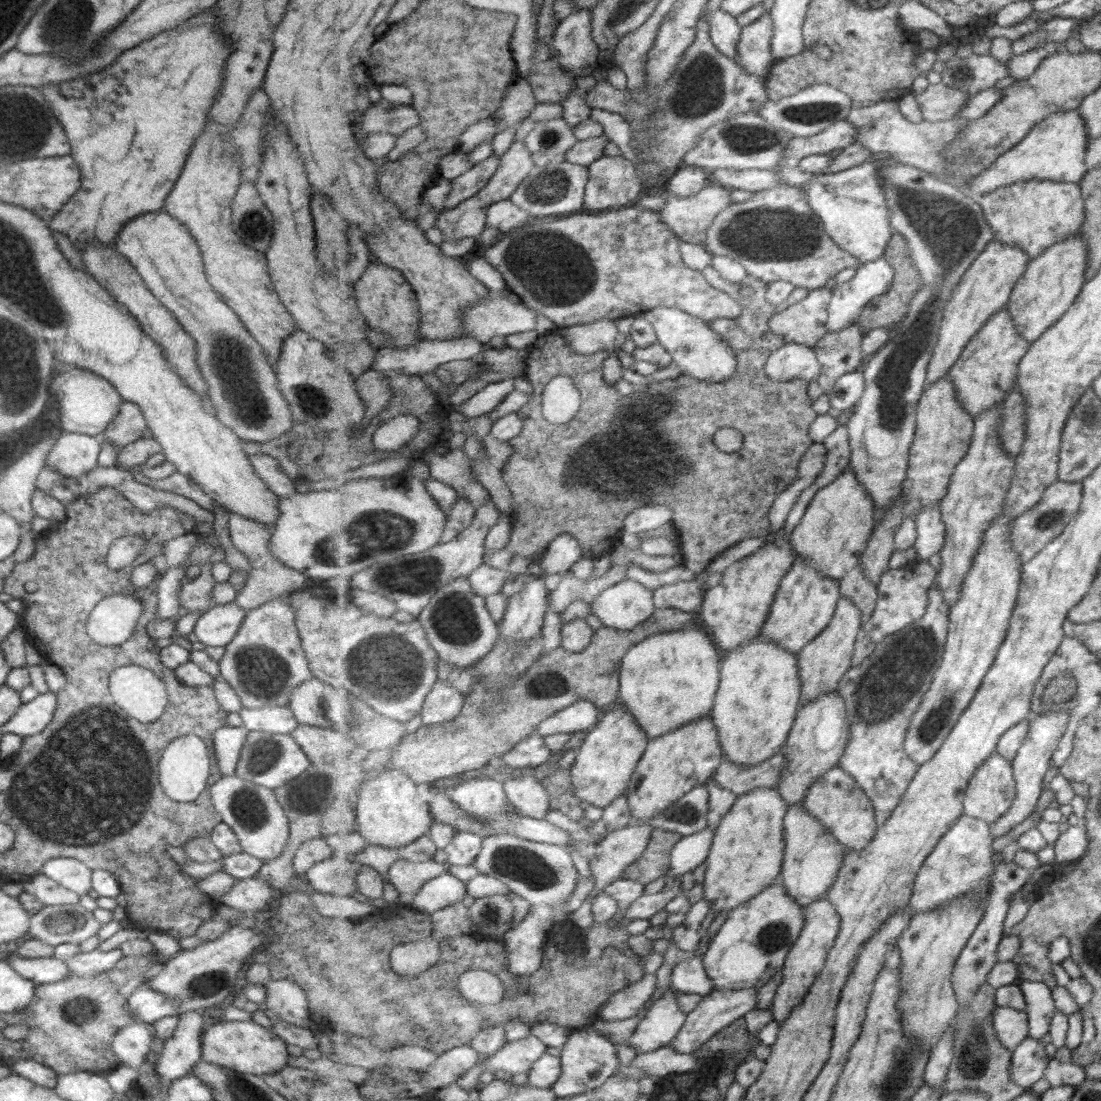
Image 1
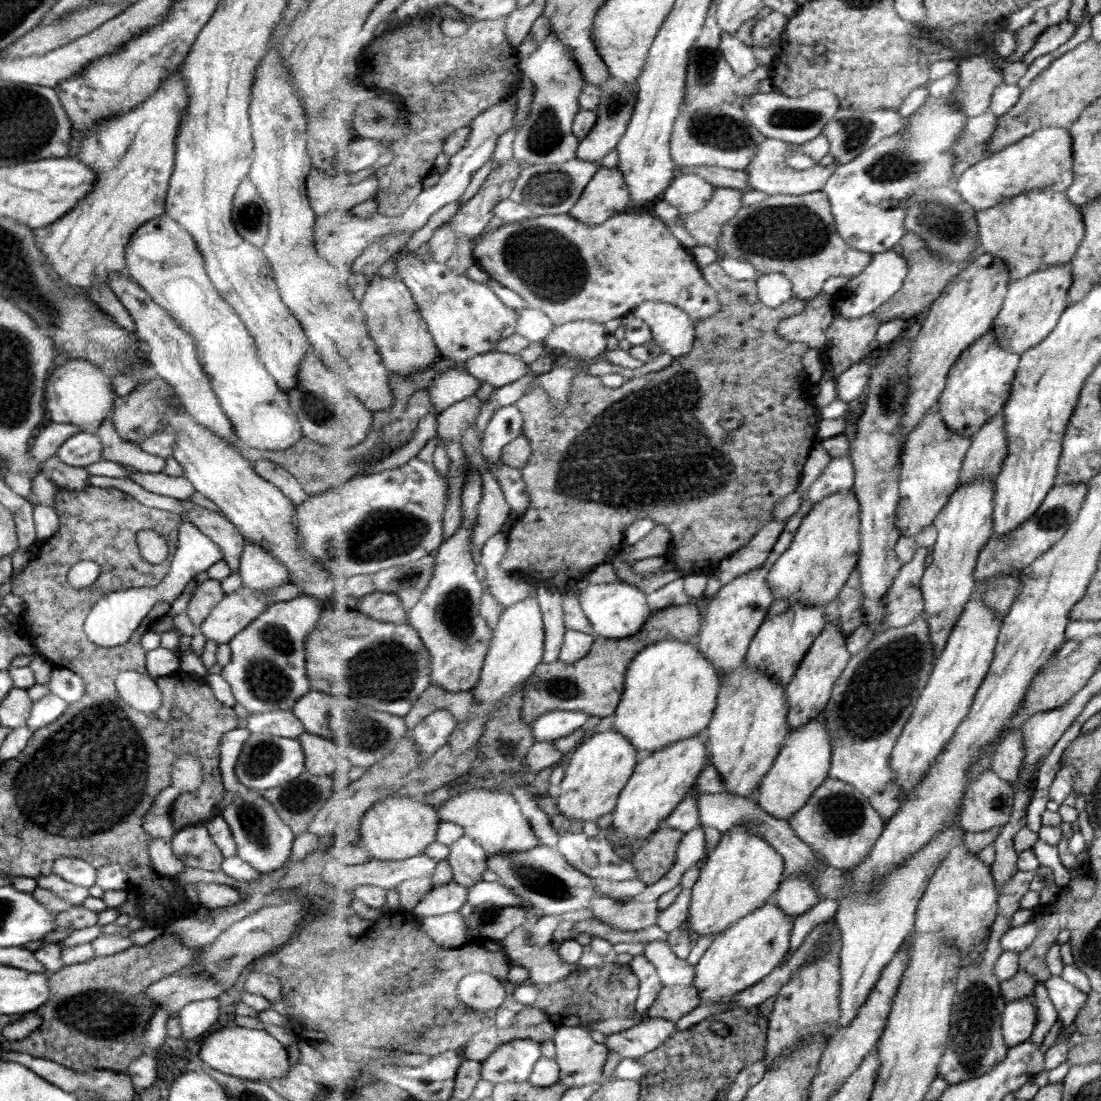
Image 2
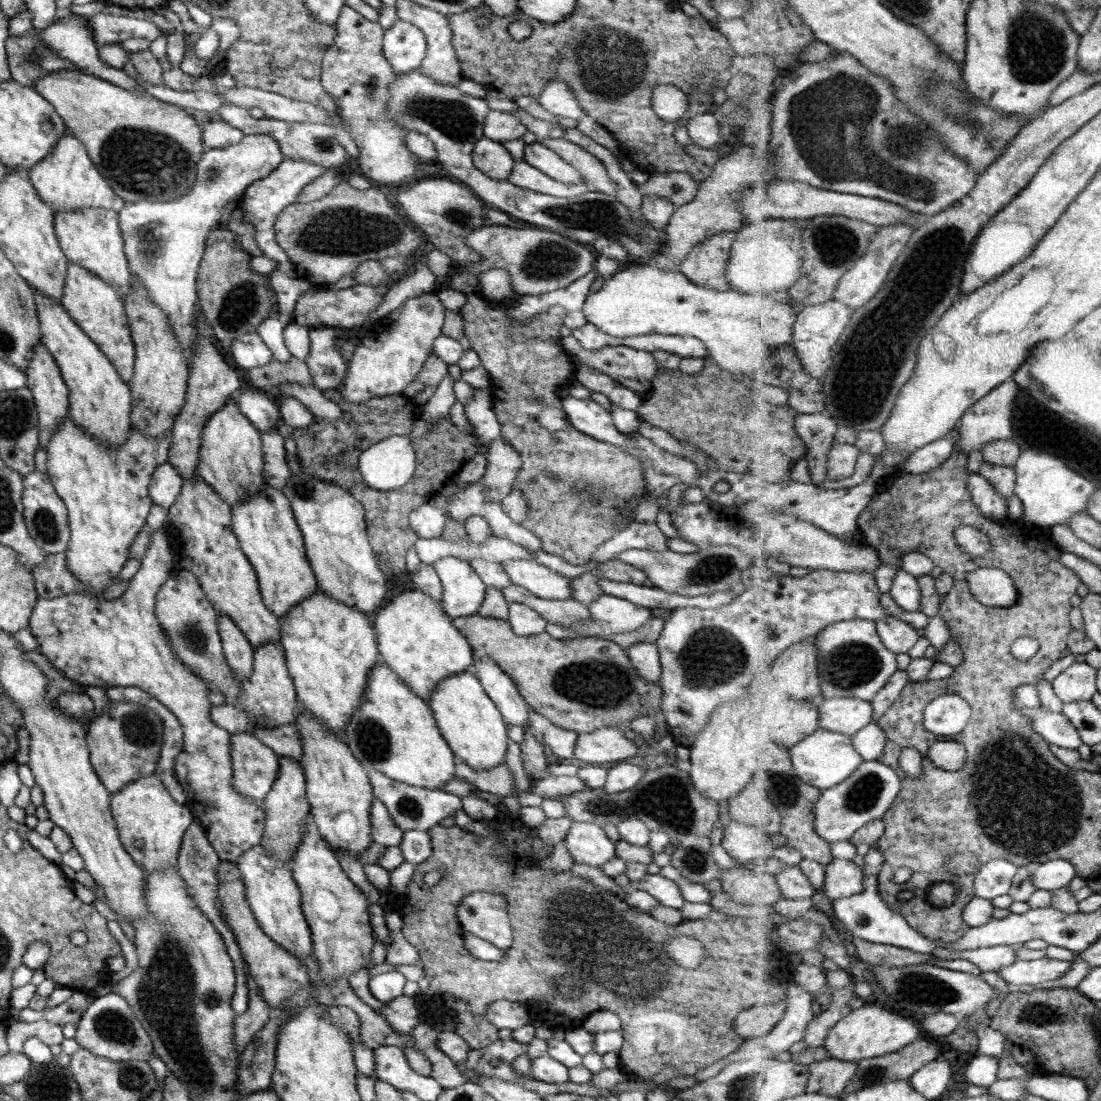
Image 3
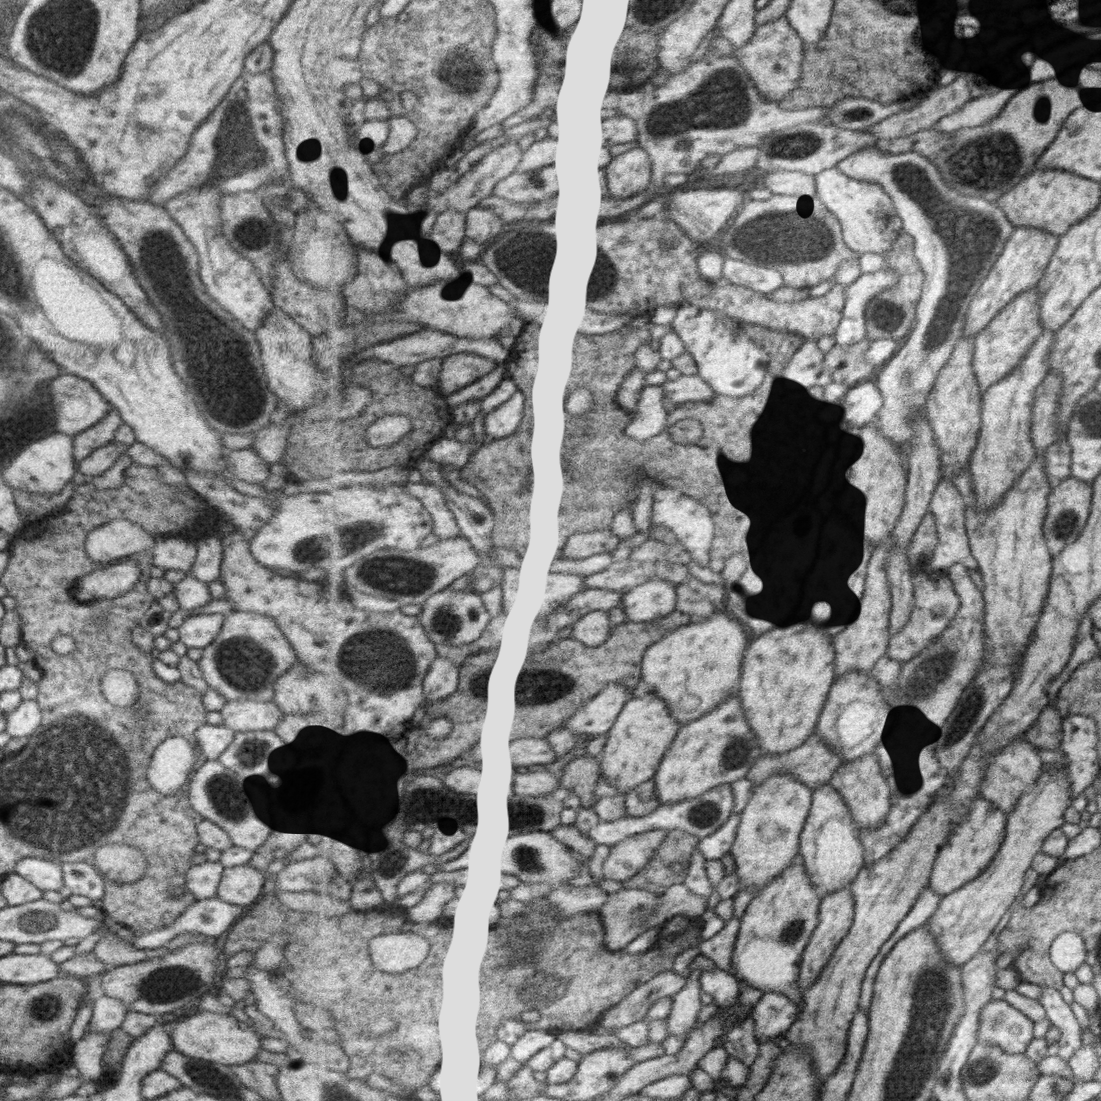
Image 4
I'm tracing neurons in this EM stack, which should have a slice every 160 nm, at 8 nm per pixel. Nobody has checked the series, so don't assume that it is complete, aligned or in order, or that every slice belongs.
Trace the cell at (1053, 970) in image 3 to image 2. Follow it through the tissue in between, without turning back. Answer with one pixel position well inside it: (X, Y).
(18, 958)

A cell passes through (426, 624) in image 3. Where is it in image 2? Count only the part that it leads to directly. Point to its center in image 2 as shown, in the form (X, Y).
(672, 692)

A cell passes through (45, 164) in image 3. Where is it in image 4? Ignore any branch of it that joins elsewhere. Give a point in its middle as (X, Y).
(1046, 198)

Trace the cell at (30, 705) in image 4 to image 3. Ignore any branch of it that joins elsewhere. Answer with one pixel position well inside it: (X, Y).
(1055, 728)

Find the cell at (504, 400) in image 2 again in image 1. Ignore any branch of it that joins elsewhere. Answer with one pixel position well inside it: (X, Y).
(487, 402)

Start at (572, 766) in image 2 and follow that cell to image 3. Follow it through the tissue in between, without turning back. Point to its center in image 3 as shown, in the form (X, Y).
(463, 716)

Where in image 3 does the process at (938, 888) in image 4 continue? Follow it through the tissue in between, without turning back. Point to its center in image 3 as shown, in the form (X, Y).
(150, 825)

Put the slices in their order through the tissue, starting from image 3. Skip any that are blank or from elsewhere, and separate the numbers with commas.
3, 4, 1, 2

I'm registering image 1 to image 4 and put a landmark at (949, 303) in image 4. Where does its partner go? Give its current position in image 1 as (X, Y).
(933, 301)

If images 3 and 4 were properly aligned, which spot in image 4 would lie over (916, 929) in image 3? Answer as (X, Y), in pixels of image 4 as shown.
(162, 926)

